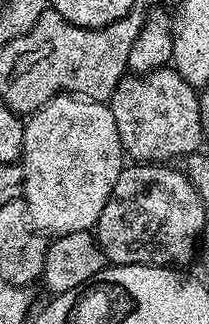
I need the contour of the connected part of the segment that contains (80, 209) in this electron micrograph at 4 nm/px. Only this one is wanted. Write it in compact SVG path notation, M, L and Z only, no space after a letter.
M60 94L54 96L45 106L41 106L37 111L30 113L29 119L23 126L23 154L21 157L23 166L23 203L27 206L27 215L31 218L31 223L40 233L48 234L52 232L52 237L59 237L73 234L74 231L88 231L94 229L101 218L101 210L105 210L105 202L109 202L109 194L125 166L125 153L123 143L117 134L117 122L113 122L113 114L106 103L90 98L80 98L74 94Z

